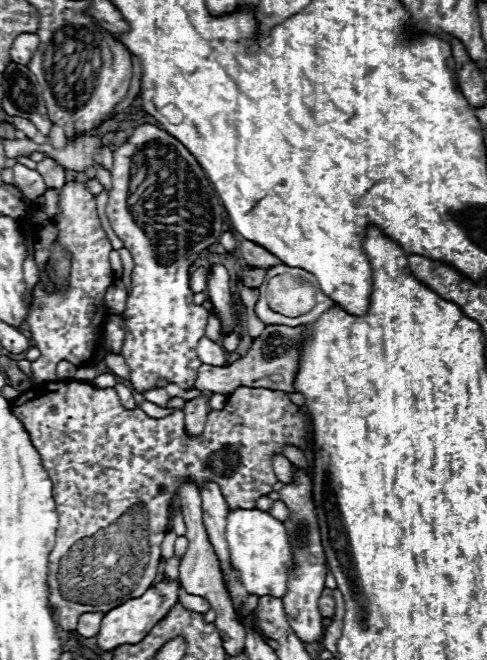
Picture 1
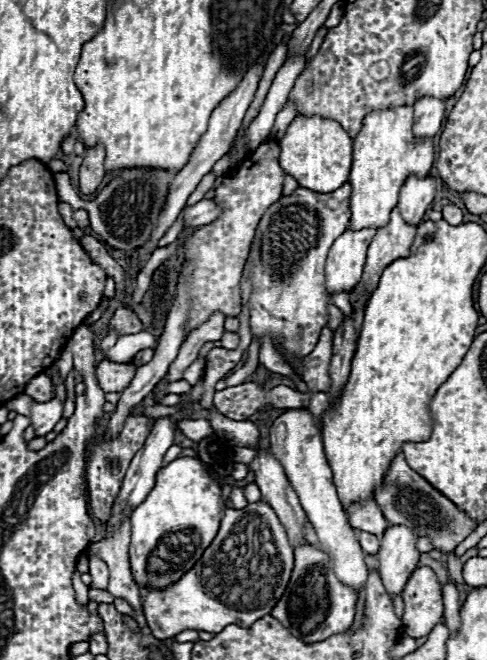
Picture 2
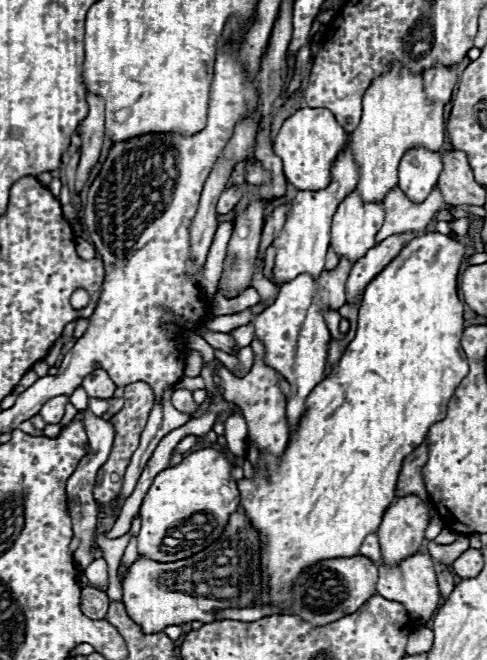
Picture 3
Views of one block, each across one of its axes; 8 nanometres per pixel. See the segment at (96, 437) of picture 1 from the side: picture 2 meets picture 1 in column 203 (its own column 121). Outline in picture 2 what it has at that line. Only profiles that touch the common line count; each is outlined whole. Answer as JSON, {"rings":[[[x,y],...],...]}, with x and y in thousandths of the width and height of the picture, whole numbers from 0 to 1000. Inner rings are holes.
{"rings":[[[267,630],[259,636],[246,661],[234,670],[226,670],[226,679],[218,679],[214,670],[193,673],[193,682],[189,682],[181,709],[177,709],[177,727],[181,727],[181,745],[185,745],[185,770],[193,782],[209,791],[224,788],[232,762],[246,745],[246,733],[263,712],[263,703],[267,703],[271,691],[296,676],[308,652],[312,652],[312,639],[304,630]]]}

